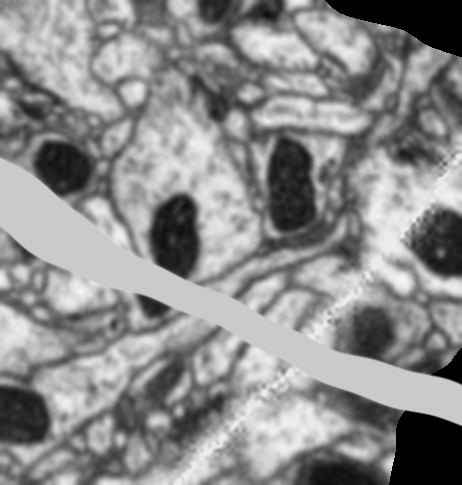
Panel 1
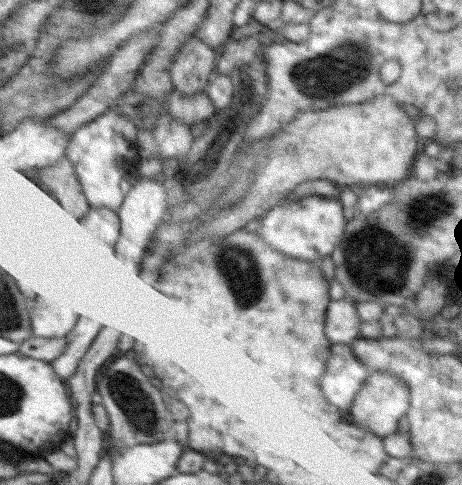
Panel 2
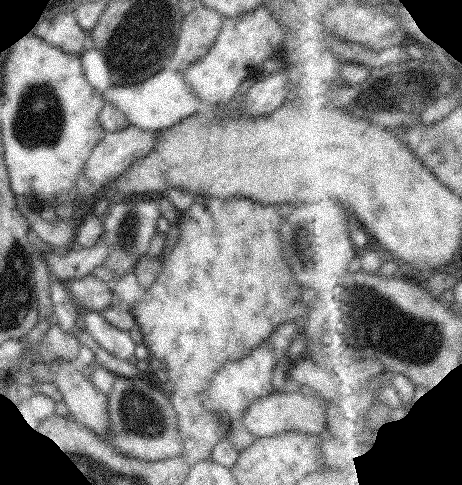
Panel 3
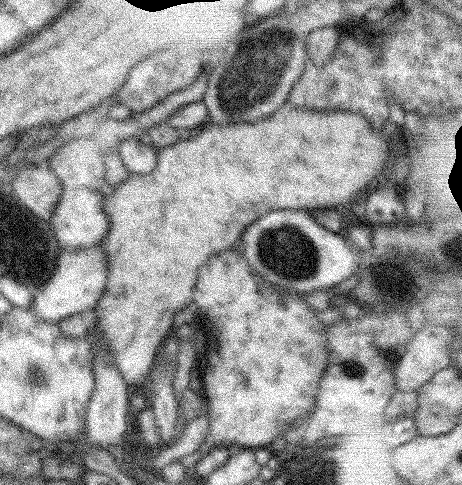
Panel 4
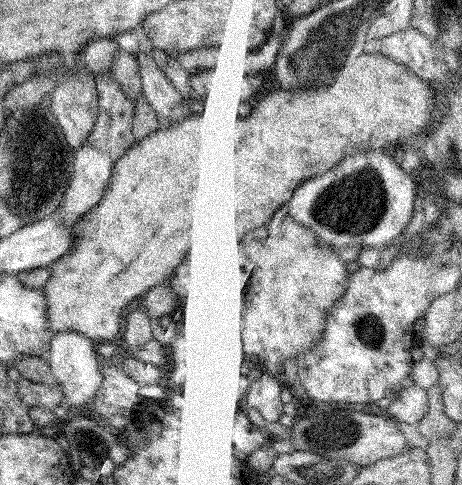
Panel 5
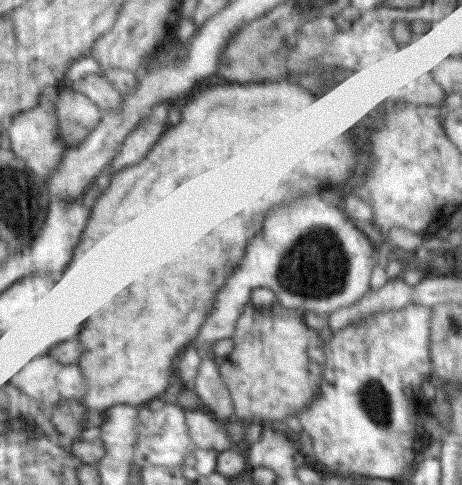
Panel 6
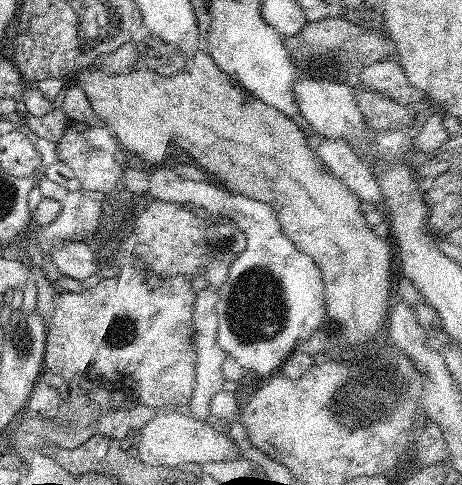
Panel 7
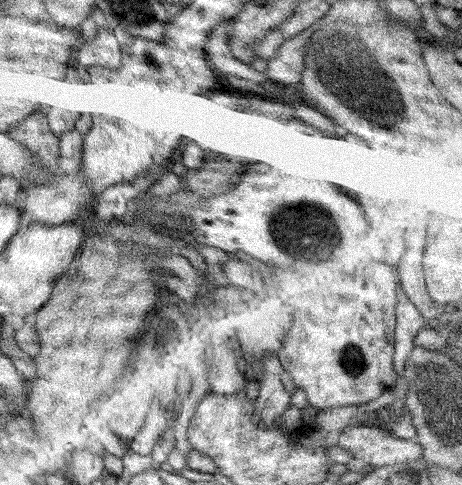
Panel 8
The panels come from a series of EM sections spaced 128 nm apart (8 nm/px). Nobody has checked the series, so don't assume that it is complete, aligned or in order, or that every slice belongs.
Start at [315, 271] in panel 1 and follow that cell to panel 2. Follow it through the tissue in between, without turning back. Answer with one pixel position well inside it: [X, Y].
[42, 349]

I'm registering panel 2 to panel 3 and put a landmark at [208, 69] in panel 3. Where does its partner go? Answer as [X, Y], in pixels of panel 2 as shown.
[91, 193]

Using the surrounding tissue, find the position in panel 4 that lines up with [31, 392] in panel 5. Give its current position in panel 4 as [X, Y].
[65, 460]

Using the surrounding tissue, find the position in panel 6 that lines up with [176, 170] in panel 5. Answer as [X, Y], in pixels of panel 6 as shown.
[153, 185]

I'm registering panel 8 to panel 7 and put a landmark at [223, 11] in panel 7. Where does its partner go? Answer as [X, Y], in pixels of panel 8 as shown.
[0, 297]

